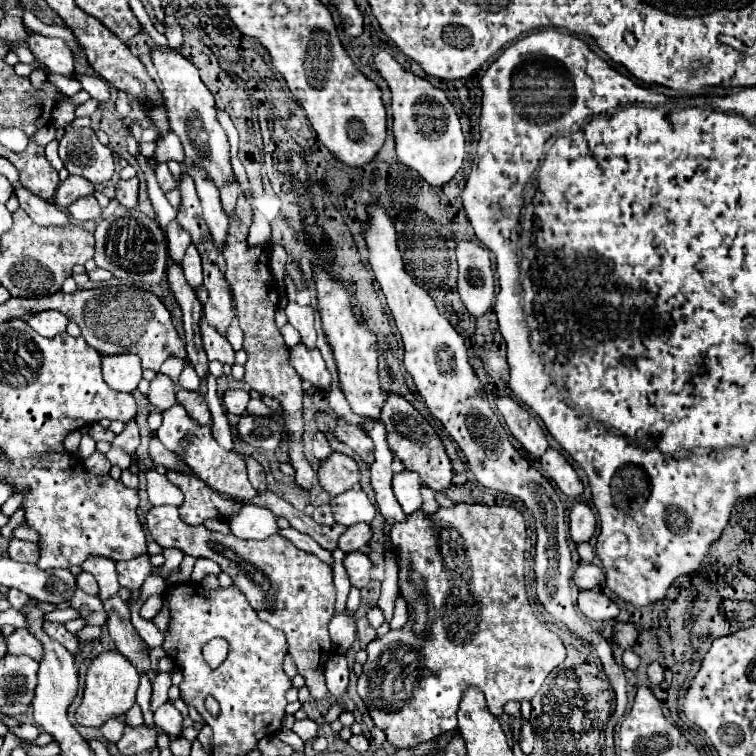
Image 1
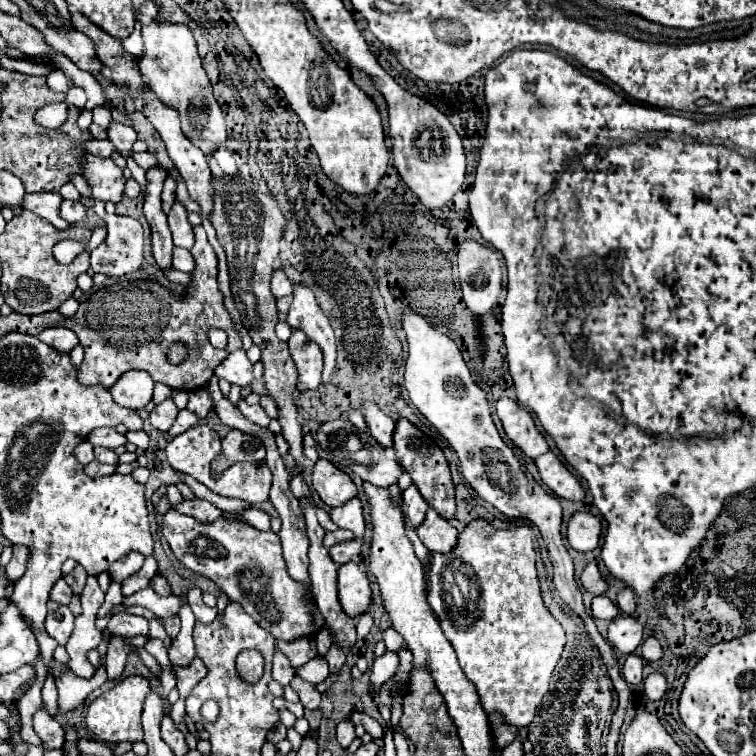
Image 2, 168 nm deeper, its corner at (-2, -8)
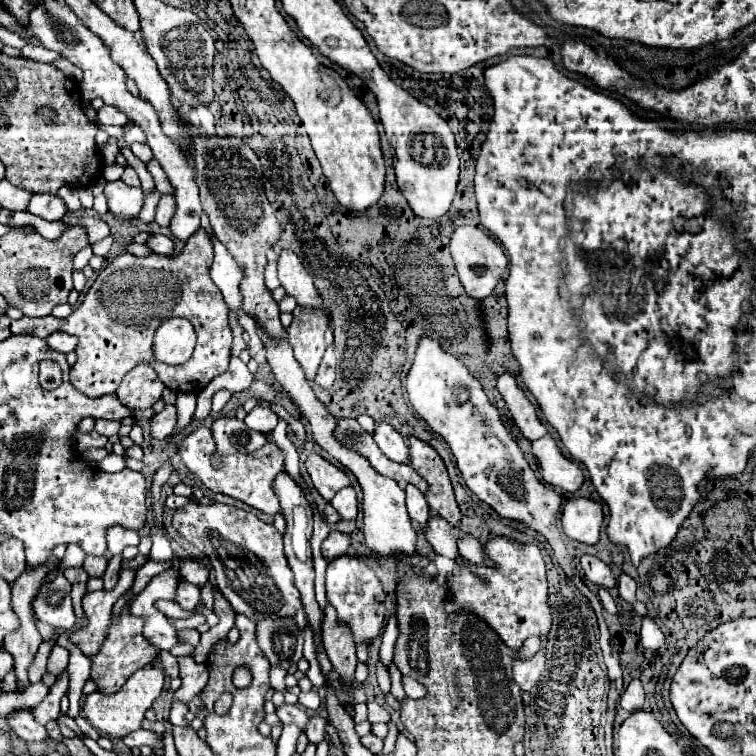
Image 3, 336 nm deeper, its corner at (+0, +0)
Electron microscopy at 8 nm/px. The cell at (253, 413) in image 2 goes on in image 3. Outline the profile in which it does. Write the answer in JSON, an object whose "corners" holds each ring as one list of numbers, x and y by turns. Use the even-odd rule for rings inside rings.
{"corners":[[255,406,247,416,245,416,245,424,257,432,273,432,273,428,277,426,277,416,269,406]]}

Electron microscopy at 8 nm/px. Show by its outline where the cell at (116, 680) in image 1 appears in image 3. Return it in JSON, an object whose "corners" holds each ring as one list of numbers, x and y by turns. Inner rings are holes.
{"corners":[[145,666,137,670,133,676,127,678,127,682,115,692,115,694,103,694,103,692,93,692,85,698,85,718,91,722,93,728,113,736,113,738,123,738,129,732,135,732,141,728,145,710,151,708,153,700,161,694,163,690,163,672,153,666]]}

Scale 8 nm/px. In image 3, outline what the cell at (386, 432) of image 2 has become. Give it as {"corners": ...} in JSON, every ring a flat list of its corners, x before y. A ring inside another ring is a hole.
{"corners":[[377,422,375,434,373,434,377,446,381,448,381,452,395,460,395,462,405,462,409,464,409,452,407,452,407,444,405,438,387,422]]}

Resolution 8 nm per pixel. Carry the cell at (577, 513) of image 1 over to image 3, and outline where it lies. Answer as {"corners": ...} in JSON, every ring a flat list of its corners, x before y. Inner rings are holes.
{"corners":[[571,498,561,514,563,532,583,544,597,544,603,524,603,508,591,498]]}

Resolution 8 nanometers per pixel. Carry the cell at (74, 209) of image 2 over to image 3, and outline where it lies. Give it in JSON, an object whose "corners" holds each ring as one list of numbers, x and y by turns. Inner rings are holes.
{"corners":[[49,192,33,194,27,210,45,220,61,220,67,214,67,206,65,206,63,198,57,194,49,194]]}

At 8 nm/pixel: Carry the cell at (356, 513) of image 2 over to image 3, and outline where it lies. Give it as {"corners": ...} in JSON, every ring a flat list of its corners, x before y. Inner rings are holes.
{"corners":[[351,486,341,488,335,498,331,500,331,506,339,512,343,520,355,520,357,518,357,494]]}

